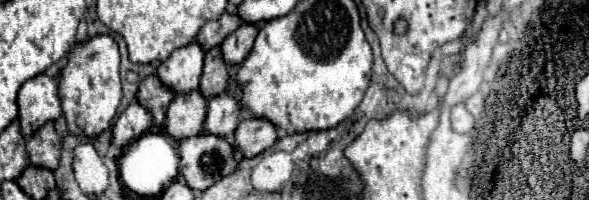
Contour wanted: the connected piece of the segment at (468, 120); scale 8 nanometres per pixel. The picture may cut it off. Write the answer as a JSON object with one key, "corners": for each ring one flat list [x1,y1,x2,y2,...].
{"corners":[[464,106,452,108,452,126,456,132,470,132,474,128,474,118,470,112,466,112]]}

